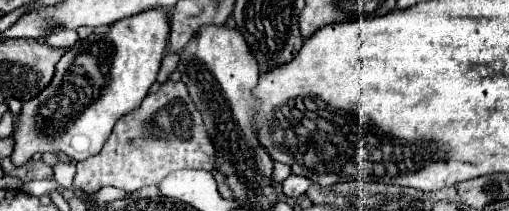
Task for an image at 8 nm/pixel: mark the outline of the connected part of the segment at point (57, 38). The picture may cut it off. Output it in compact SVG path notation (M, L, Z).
M57 29L53 33L49 33L47 37L43 37L41 41L45 41L47 45L57 45L57 47L73 47L77 41L77 31L71 29Z

